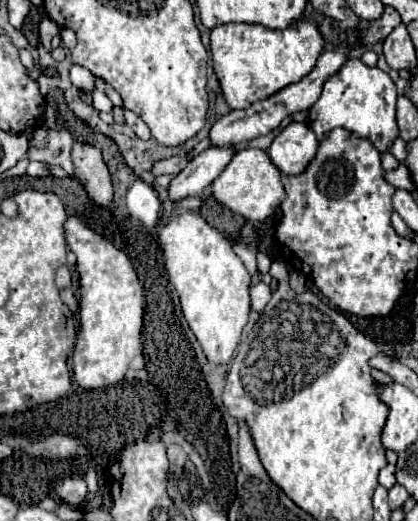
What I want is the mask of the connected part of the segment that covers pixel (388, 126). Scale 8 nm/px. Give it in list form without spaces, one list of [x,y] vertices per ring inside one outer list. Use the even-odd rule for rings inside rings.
[[[348,59],[338,75],[324,85],[322,97],[308,111],[308,125],[318,141],[324,141],[336,127],[348,129],[360,139],[368,139],[380,153],[388,153],[398,137],[396,125],[396,87],[378,67],[368,67],[360,59]]]

